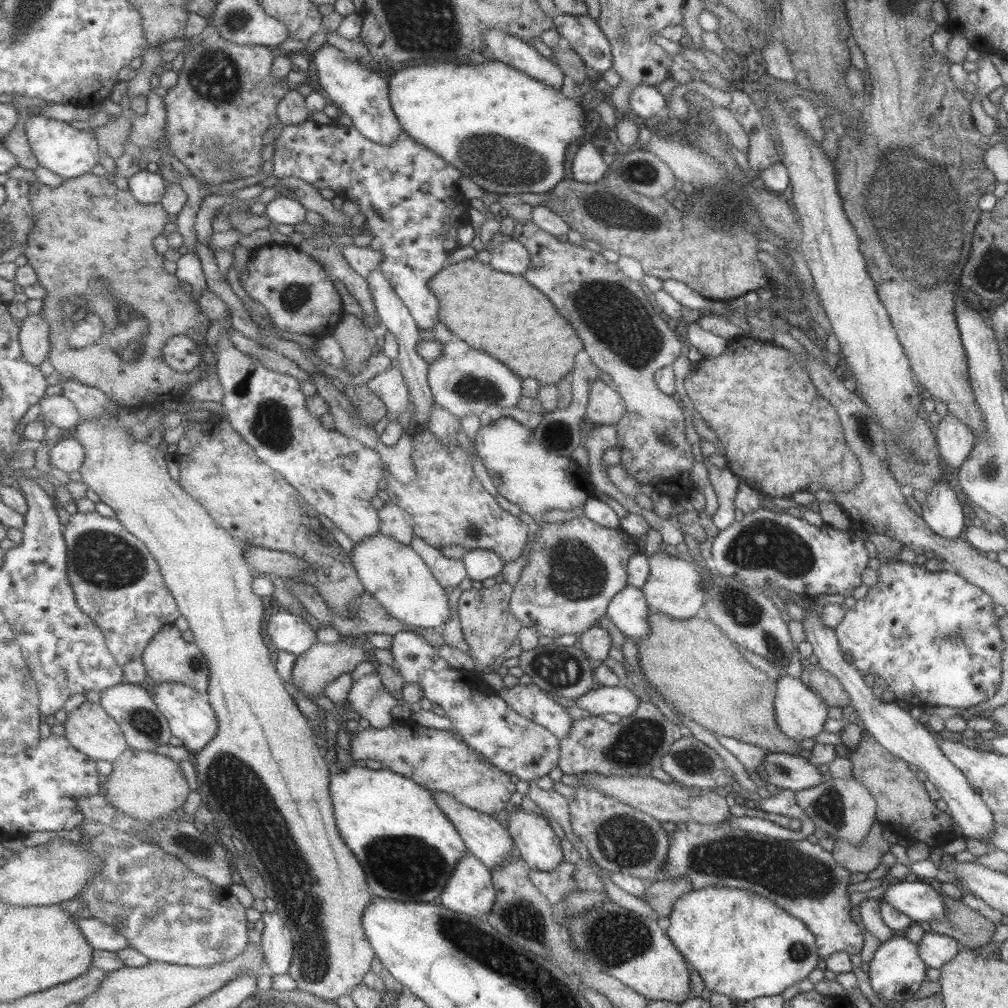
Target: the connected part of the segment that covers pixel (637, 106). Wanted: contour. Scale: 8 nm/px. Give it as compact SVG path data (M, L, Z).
M641 84L633 89L627 104L629 104L631 116L646 123L667 106L667 99L661 96L654 86Z

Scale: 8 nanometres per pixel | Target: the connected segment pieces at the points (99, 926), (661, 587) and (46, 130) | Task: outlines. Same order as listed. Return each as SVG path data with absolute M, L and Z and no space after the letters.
M95 916L76 917L76 921L89 944L95 949L119 952L119 950L130 947L128 938L122 932Z
M658 551L649 555L648 578L640 589L645 598L649 611L655 614L669 616L675 620L687 620L703 612L705 593L700 584L700 576L695 566L681 558L677 558L665 551Z
M34 115L24 122L31 149L35 152L37 161L41 163L40 166L62 177L63 180L87 174L99 164L100 145L95 131L77 130L69 122L61 122L41 115Z

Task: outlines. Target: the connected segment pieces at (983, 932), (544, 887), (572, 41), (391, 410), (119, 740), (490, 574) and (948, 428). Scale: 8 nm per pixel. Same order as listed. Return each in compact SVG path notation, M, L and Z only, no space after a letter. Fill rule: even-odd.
M940 893L945 915L928 920L929 930L950 936L961 946L975 950L991 941L995 925L963 901Z
M561 861L557 868L549 872L530 870L528 873L533 886L538 888L552 908L556 908L564 904L565 897L571 890L577 889L572 874L578 865Z
M557 13L552 24L562 42L575 51L590 72L599 75L611 69L610 44L598 24L589 15Z
M400 366L375 376L367 386L387 405L387 421L397 422L401 414L410 410L410 390Z
M85 701L67 715L68 718L63 723L65 735L72 741L75 748L80 749L81 752L88 754L95 760L107 760L113 764L129 747L121 725L103 709L100 703L93 704Z
M474 548L466 550L463 555L466 576L471 581L483 581L493 579L503 568L501 559L492 550Z
M950 412L933 428L938 458L947 470L957 468L974 445L973 433Z

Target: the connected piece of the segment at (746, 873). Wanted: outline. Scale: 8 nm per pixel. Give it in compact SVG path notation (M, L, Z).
M730 802L729 807L730 816L721 822L676 822L675 829L666 832L669 850L657 880L686 878L693 890L709 885L750 890L801 920L814 936L816 953L821 963L833 952L859 954L864 937L859 927L851 920L851 904L845 891L845 887L850 884L850 872L833 860L831 852L826 852L818 844L812 844L807 839L781 840L743 829L734 829L730 825L731 816L750 816L768 820L789 830L799 830L798 820L763 812L763 809L755 805Z

